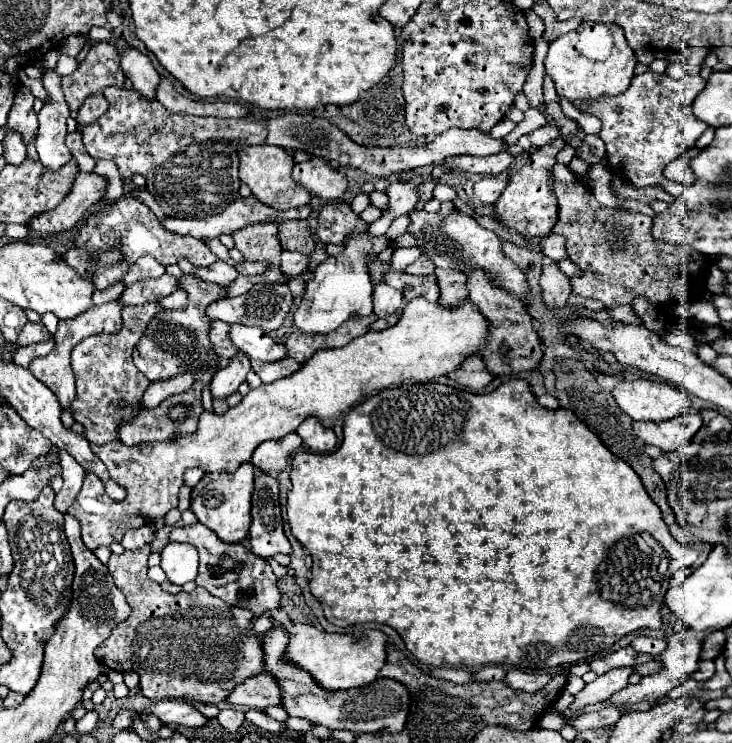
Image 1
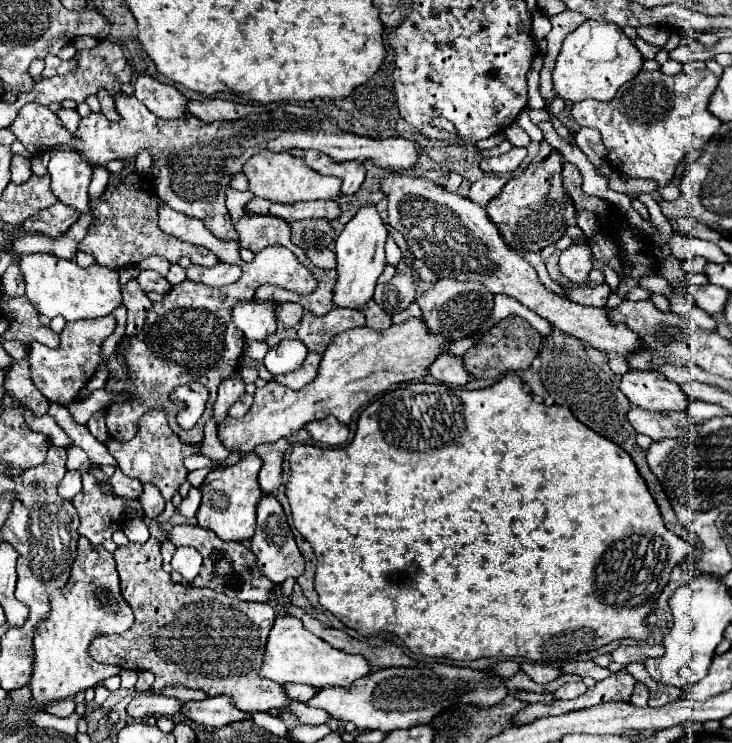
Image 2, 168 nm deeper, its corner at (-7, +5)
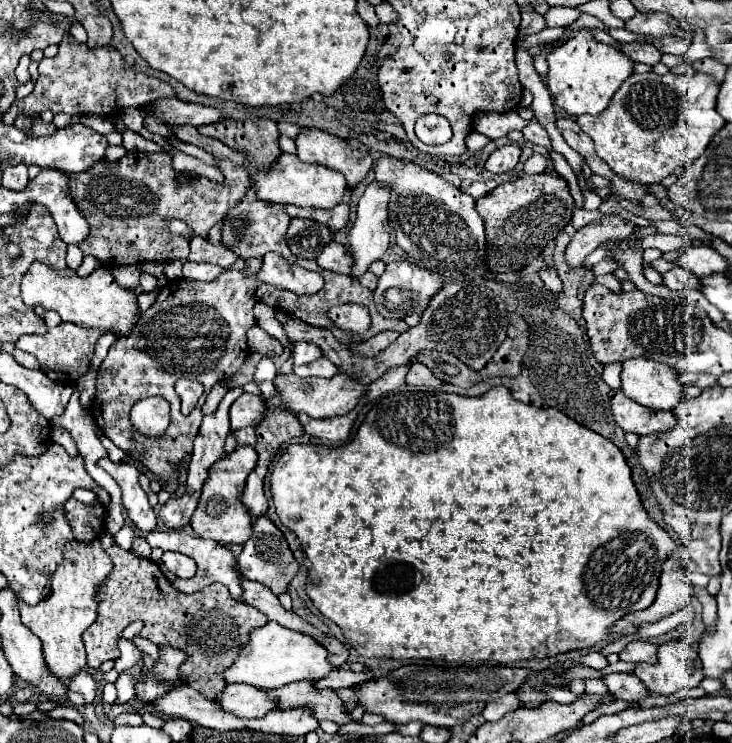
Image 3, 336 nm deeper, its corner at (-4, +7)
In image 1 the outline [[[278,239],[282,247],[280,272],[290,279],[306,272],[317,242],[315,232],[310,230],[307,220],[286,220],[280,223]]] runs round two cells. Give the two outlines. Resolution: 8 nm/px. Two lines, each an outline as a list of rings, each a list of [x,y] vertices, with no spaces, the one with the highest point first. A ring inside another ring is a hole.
[[[306,219],[286,220],[279,224],[278,239],[282,251],[295,251],[311,257],[315,250],[317,237],[315,232],[310,230]]]
[[[284,250],[279,258],[280,272],[286,278],[295,278],[296,275],[306,272],[309,268],[310,258],[300,252]]]

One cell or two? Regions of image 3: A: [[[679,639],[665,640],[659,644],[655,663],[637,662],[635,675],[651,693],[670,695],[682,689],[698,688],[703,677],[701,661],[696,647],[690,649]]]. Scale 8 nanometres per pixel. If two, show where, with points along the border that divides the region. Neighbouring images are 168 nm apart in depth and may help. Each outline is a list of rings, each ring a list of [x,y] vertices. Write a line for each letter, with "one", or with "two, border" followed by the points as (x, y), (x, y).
A: one

